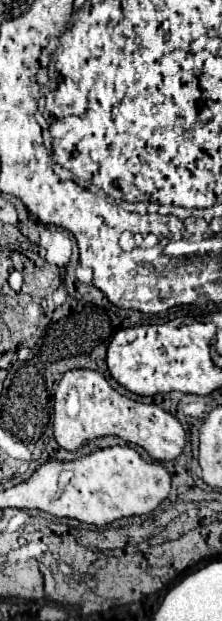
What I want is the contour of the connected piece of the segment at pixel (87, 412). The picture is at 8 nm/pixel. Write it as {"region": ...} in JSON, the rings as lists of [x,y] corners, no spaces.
{"region":[[[68,370],[62,376],[54,394],[54,440],[60,448],[76,452],[78,448],[102,436],[118,436],[130,444],[142,446],[144,450],[150,450],[156,440],[156,452],[148,454],[160,462],[180,456],[186,444],[182,424],[170,412],[162,410],[158,404],[144,404],[124,398],[108,384],[104,374],[96,370]]]}

